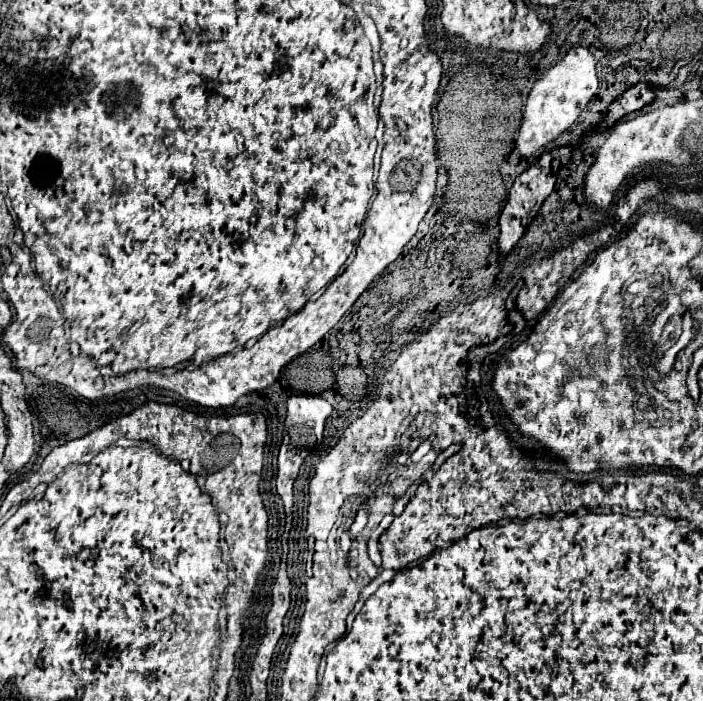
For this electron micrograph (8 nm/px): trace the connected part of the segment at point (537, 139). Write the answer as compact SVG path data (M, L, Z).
M572 46L566 56L544 70L538 80L534 82L526 108L522 126L518 130L516 148L526 152L526 156L538 156L558 134L572 128L584 110L584 106L592 100L594 92L598 90L598 76L596 76L596 60L584 46Z

